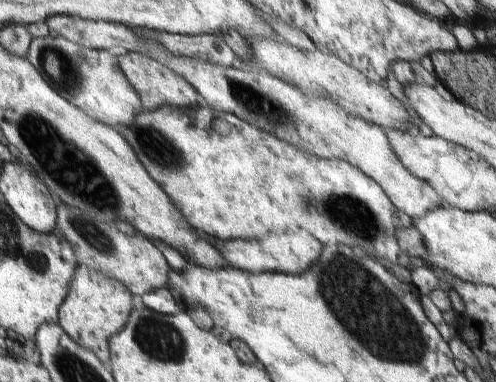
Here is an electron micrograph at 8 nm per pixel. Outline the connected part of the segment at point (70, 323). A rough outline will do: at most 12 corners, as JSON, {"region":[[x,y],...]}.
{"region":[[77,265],[57,325],[109,363],[131,293]]}

